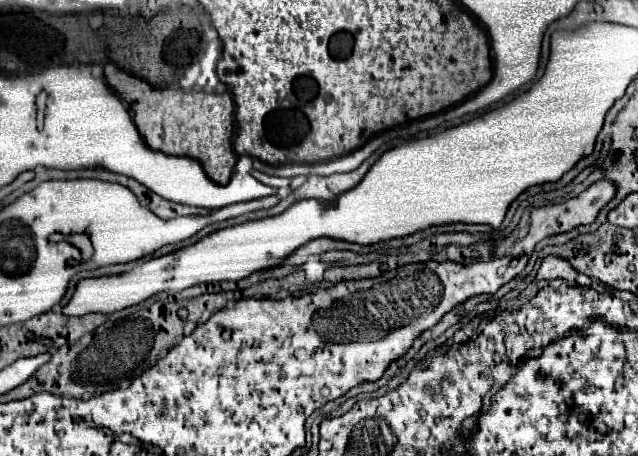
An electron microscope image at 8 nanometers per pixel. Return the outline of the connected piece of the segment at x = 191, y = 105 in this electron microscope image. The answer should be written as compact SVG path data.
M113 63L105 65L105 81L133 109L133 121L149 149L167 155L191 157L201 163L207 177L217 185L229 183L231 171L237 163L237 155L231 151L235 125L233 101L229 93L207 95L203 91L183 91L177 87L151 89L147 81L117 69Z

